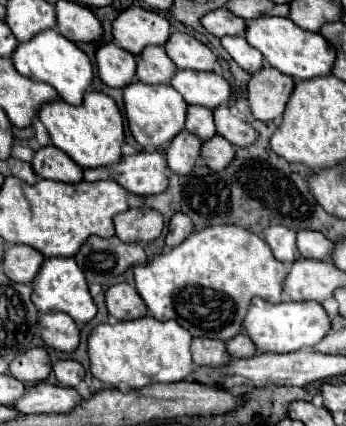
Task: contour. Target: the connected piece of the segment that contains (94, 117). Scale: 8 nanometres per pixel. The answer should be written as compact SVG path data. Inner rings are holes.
M87 90L81 106L65 104L63 100L53 100L37 112L37 118L43 122L53 146L67 152L81 168L97 168L113 164L121 158L123 134L123 116L113 98L101 92Z

